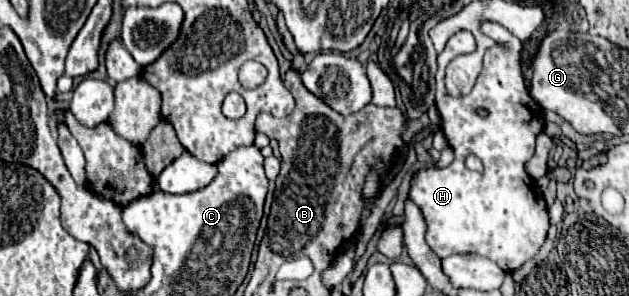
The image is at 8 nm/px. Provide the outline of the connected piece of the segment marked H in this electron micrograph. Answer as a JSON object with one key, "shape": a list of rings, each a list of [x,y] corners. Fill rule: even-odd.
{"shape":[[[482,23],[480,31],[488,37],[492,37],[498,45],[494,49],[488,49],[484,55],[484,67],[478,75],[476,87],[470,91],[470,97],[450,97],[444,87],[444,69],[446,65],[462,53],[472,53],[476,51],[476,41],[470,31],[458,31],[454,33],[446,49],[438,55],[438,73],[436,73],[436,107],[442,115],[442,131],[444,133],[454,133],[450,135],[450,147],[454,149],[456,157],[448,167],[442,169],[420,169],[412,177],[408,199],[412,199],[426,221],[426,241],[430,249],[440,257],[450,257],[454,253],[478,253],[482,257],[488,257],[496,261],[506,273],[518,269],[524,265],[528,259],[536,255],[540,245],[546,239],[548,233],[548,215],[546,215],[546,203],[542,198],[540,189],[534,185],[534,179],[524,171],[524,163],[534,155],[534,139],[544,127],[542,119],[542,109],[534,103],[534,99],[528,95],[528,89],[524,85],[524,75],[520,67],[520,49],[522,43],[516,39],[508,29],[504,29],[498,23]],[[468,155],[476,155],[484,171],[470,171],[464,163]]]}

